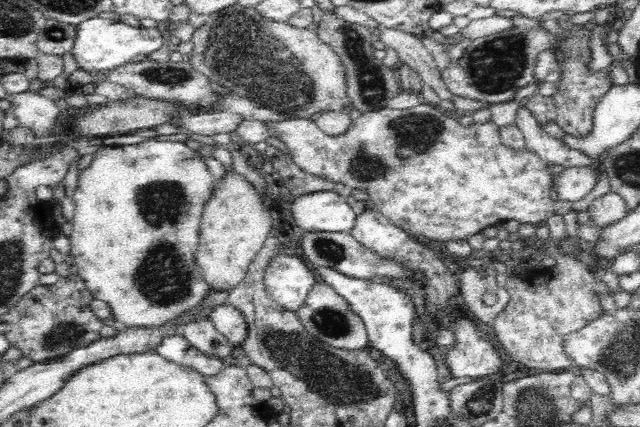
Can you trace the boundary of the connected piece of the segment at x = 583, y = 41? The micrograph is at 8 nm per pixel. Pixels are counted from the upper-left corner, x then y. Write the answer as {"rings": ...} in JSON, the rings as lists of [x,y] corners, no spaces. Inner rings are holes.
{"rings":[[[589,24],[577,25],[577,28],[565,28],[563,34],[555,34],[551,45],[558,61],[558,72],[561,78],[556,82],[557,90],[552,94],[557,108],[556,123],[571,135],[586,135],[593,128],[593,114],[597,102],[613,86],[611,76],[612,65],[601,70],[589,70],[593,60],[591,56],[591,42],[594,27]],[[563,38],[563,40],[561,40]]]}

